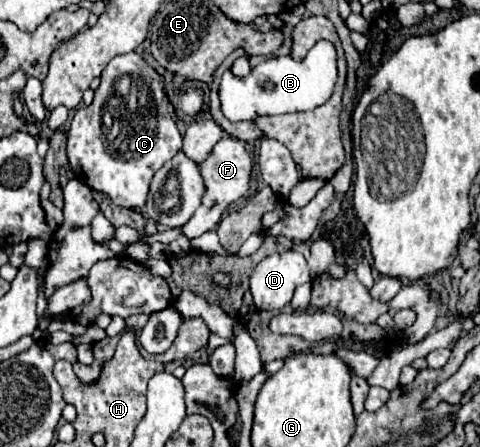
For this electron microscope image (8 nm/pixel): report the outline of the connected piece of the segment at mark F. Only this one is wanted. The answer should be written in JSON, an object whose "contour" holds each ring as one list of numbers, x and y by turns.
{"contour":[[223,136,221,142,217,142,217,146,213,146,209,158,205,158,205,162,199,164,199,170,201,170,201,176,205,180,207,190,203,194,203,200,201,200,201,206,197,208,197,212,181,228,187,238,197,238,209,230,215,230,223,212,227,210,227,206,247,194,249,178,251,178,251,170,253,170,253,158,245,150,245,144,241,140,235,140,231,136]]}

